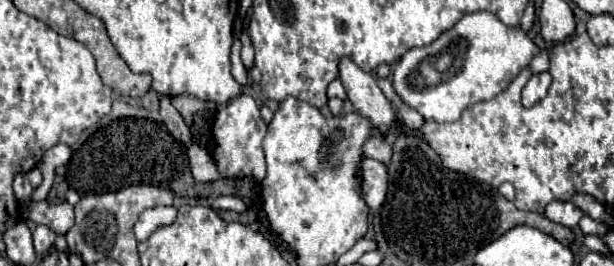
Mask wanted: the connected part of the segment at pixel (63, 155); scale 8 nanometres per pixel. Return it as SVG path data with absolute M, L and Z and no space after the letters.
M58 143L58 145L50 147L50 149L44 153L44 157L42 157L42 161L40 161L40 171L42 171L42 175L44 175L44 181L42 181L42 185L40 185L38 189L32 191L32 199L34 199L34 201L46 199L46 195L48 195L52 183L54 183L54 169L60 167L60 165L64 165L64 163L68 163L70 155L72 155L72 149L70 149L66 143Z

